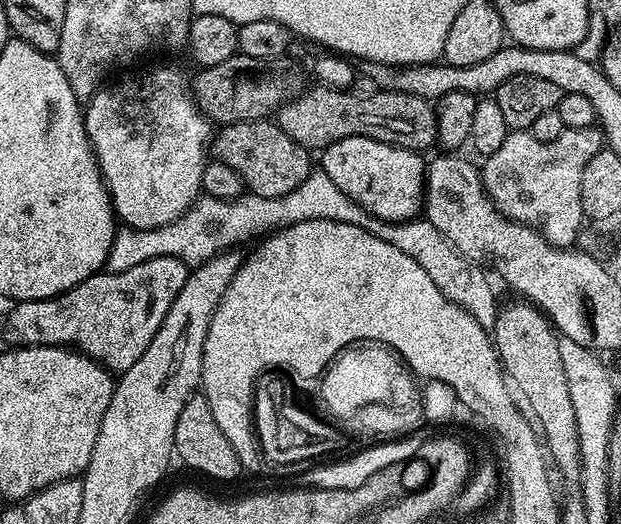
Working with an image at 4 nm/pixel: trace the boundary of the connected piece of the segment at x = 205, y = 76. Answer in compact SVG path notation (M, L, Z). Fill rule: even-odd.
M242 54L225 58L225 62L217 62L217 66L202 69L199 76L199 92L197 88L197 103L208 120L219 126L240 124L242 120L265 120L274 117L282 104L294 99L304 91L303 76L295 68L267 68L264 61L254 60Z

